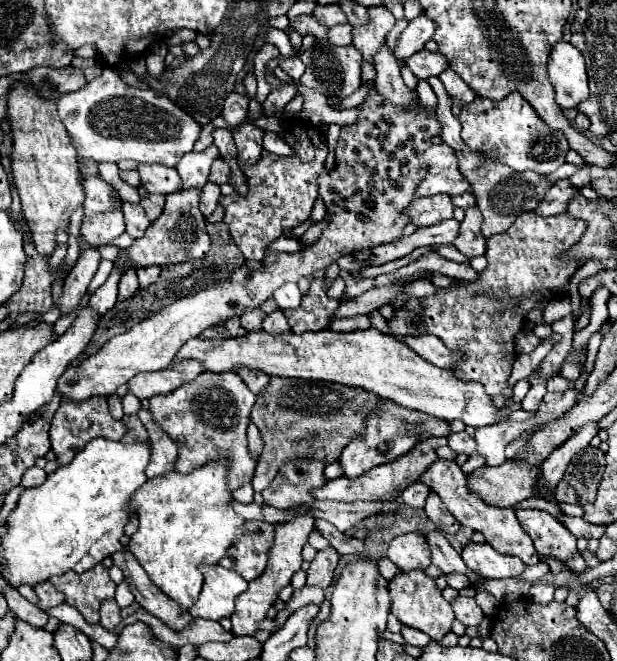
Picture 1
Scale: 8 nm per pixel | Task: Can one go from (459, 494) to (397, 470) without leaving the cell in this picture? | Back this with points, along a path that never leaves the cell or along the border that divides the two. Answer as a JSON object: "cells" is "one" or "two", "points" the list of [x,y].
{"cells":"two","points":[[419,480],[420,475],[422,475],[422,473],[426,469],[429,469],[430,465],[432,465],[432,463],[434,461],[437,461],[439,458]]}

